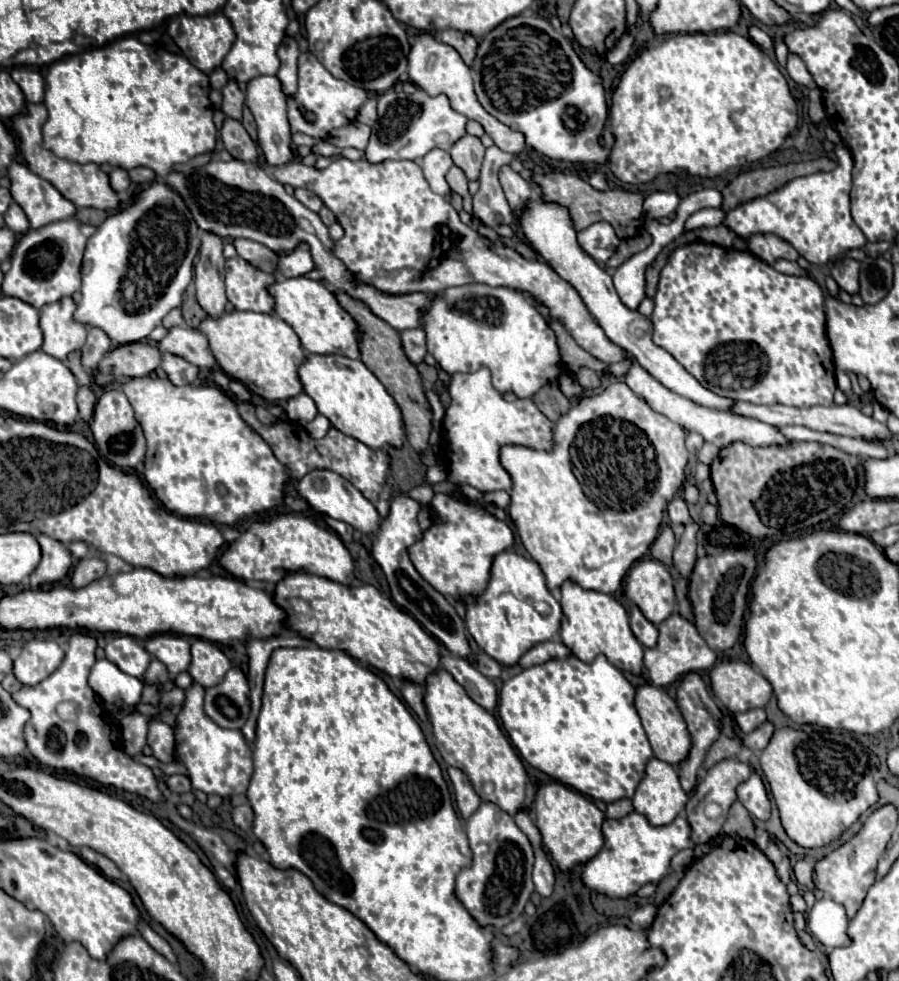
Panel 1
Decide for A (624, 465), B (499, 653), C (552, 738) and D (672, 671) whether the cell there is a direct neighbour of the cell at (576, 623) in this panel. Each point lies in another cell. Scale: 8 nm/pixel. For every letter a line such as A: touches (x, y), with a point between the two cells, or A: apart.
A: touches (586, 588)
B: touches (562, 615)
C: touches (595, 658)
D: touches (642, 660)

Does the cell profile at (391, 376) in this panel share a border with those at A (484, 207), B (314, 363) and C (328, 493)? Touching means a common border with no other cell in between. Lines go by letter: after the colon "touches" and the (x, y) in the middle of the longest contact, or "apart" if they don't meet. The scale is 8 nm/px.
A: apart
B: touches (388, 394)
C: apart

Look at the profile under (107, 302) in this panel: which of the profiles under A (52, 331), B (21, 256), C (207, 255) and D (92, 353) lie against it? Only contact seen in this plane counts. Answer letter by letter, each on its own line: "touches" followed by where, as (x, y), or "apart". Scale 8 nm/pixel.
A: touches (78, 320)
B: touches (82, 260)
C: touches (196, 256)
D: touches (104, 332)

